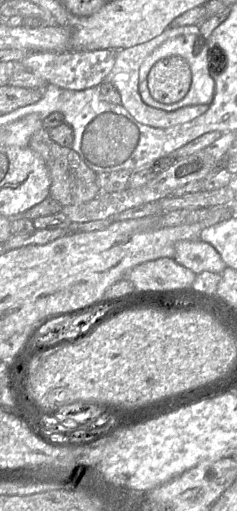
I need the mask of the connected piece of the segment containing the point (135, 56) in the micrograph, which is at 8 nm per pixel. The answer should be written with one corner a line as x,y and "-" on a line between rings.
199,25
168,27
159,36
147,42
117,51
115,64
112,70
110,71
110,73
106,76
104,81
110,82
118,90
121,96
121,105
127,110
127,112
133,118
135,118
141,124
154,128
163,128
163,129
170,128
176,125
189,122
208,110
209,105
197,104
197,105
185,106
173,112
167,112
164,110
160,110
148,106
143,102
139,94
139,89
138,89
139,69
145,58
148,55
150,55
158,46
160,46
166,40
179,35
187,35
187,34
199,35
200,34

